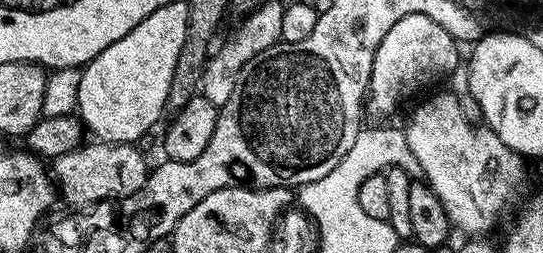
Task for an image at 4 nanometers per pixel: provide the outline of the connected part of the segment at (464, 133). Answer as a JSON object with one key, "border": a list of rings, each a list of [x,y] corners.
{"border":[[[438,93],[414,109],[410,122],[404,125],[408,147],[412,147],[413,164],[422,168],[425,184],[444,203],[448,219],[455,230],[463,229],[466,235],[486,235],[498,221],[498,212],[510,201],[510,196],[522,185],[526,177],[526,165],[522,154],[512,151],[489,127],[474,129],[466,118],[462,105],[450,93]]]}

